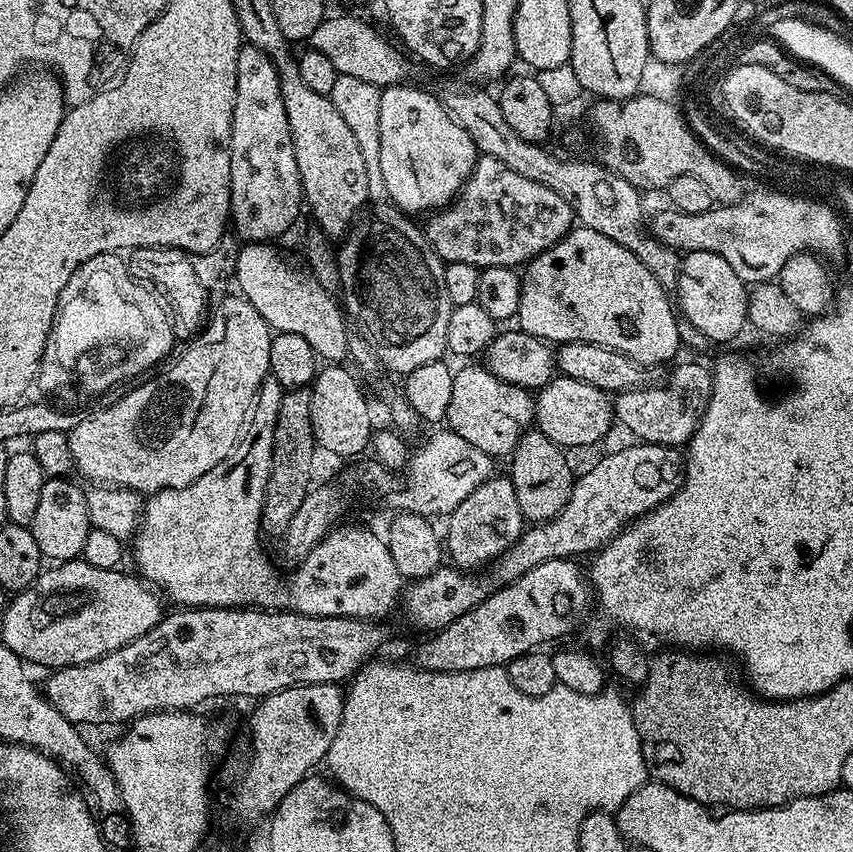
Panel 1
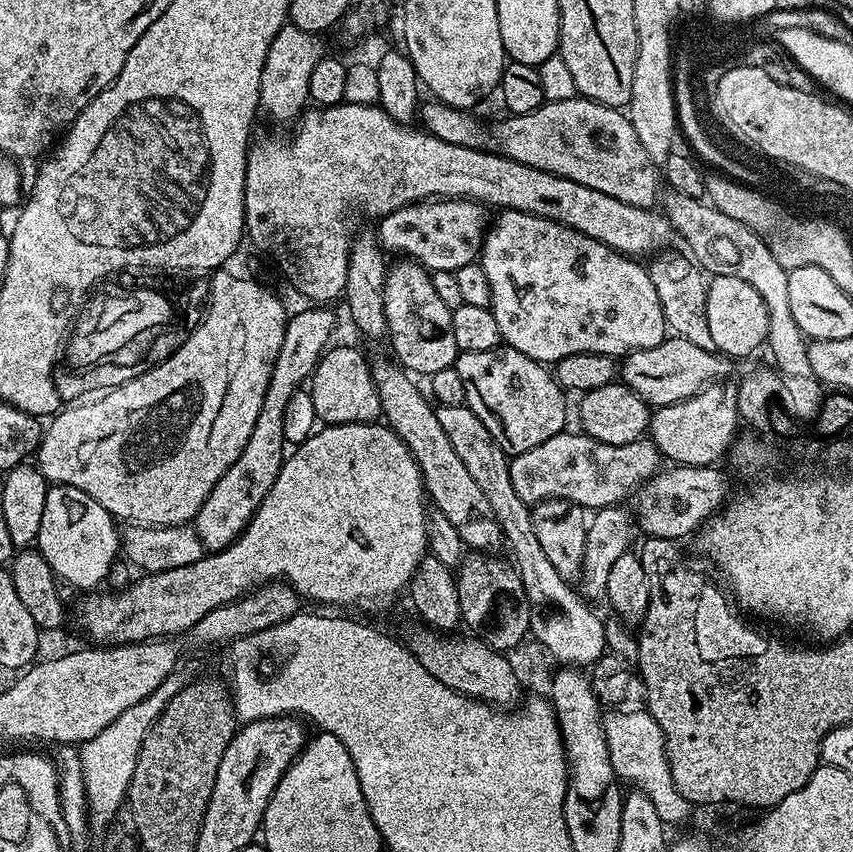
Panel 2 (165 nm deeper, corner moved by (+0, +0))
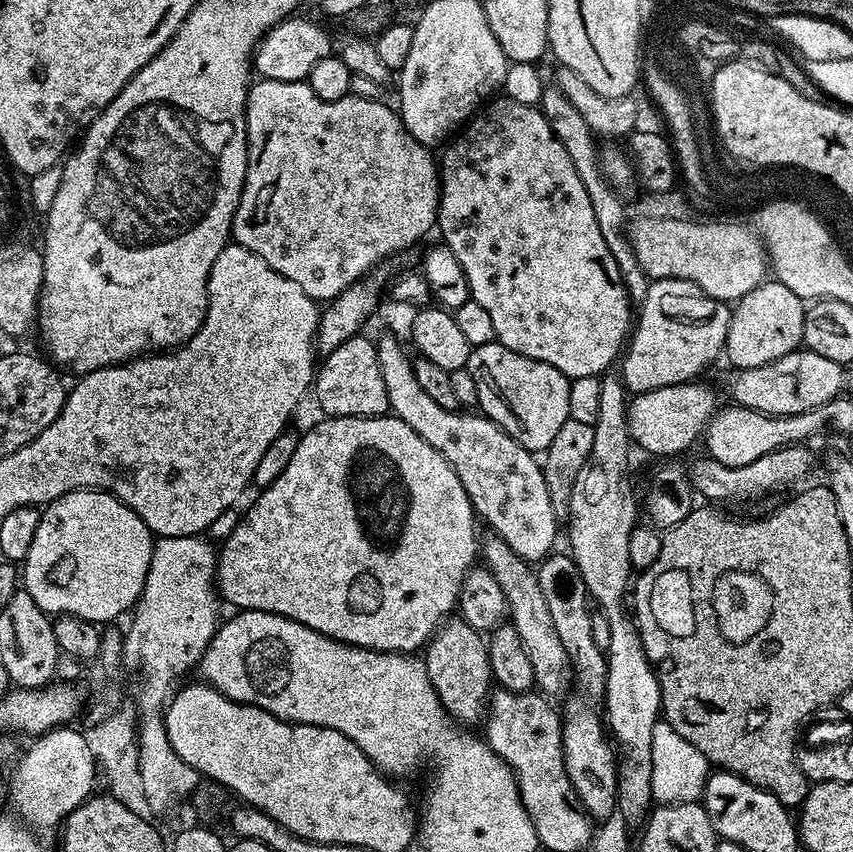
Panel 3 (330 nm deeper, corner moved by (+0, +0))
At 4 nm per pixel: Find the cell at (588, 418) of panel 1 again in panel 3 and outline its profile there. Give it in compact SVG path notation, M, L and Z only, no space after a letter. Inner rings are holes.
M701 382L662 386L662 390L635 393L628 401L628 432L632 435L632 443L637 449L645 448L652 456L676 456L684 452L692 443L699 441L708 427L709 420L718 411L716 396Z

